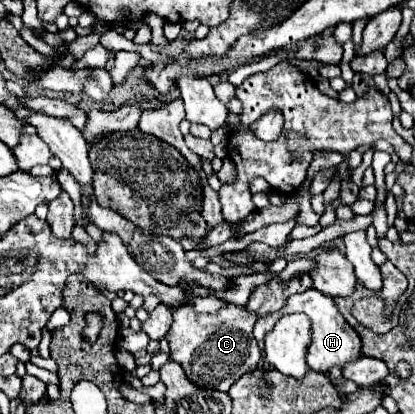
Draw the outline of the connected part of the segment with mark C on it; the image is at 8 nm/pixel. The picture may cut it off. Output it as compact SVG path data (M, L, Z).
M226 304L218 314L198 314L192 306L182 306L174 312L174 322L166 334L170 344L170 358L176 360L190 382L202 388L228 392L230 386L258 366L258 342L252 336L256 314L246 306Z

